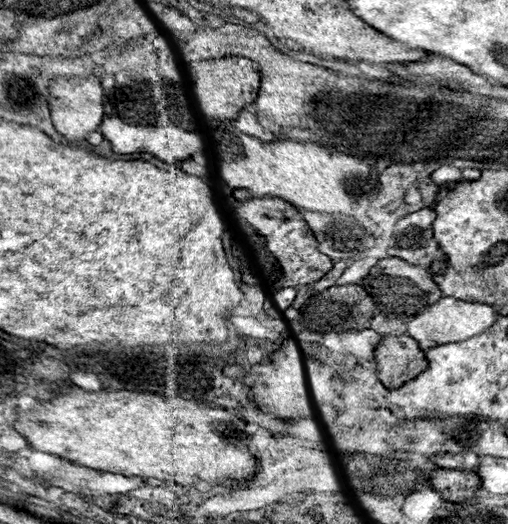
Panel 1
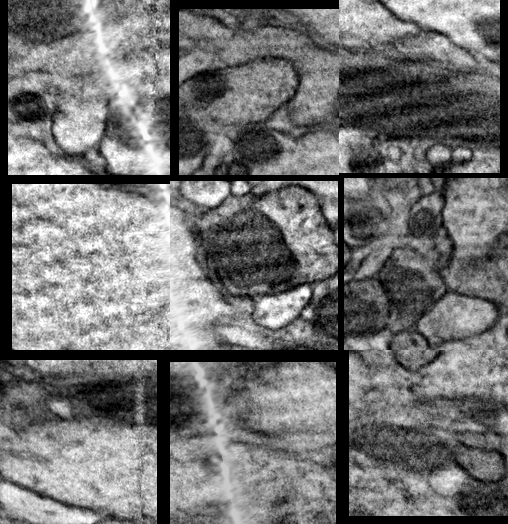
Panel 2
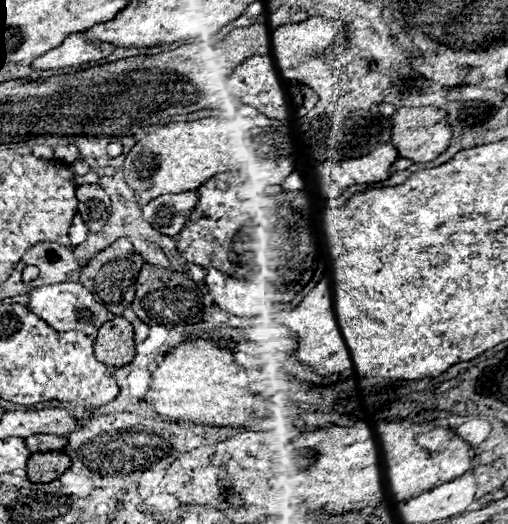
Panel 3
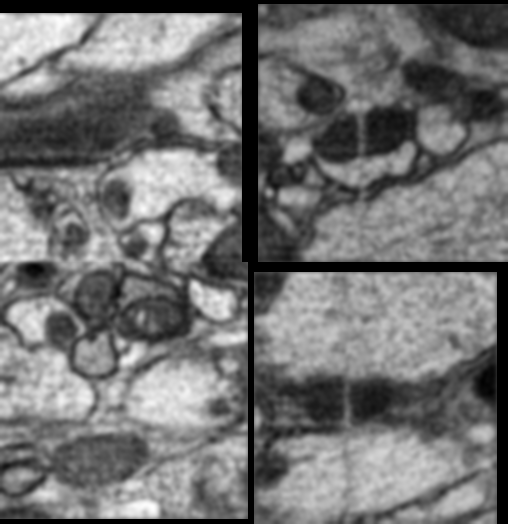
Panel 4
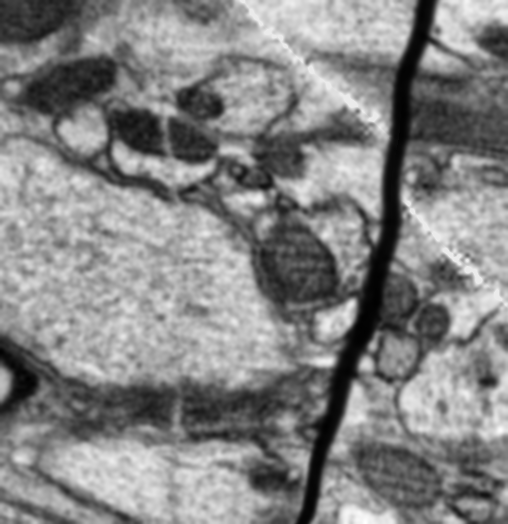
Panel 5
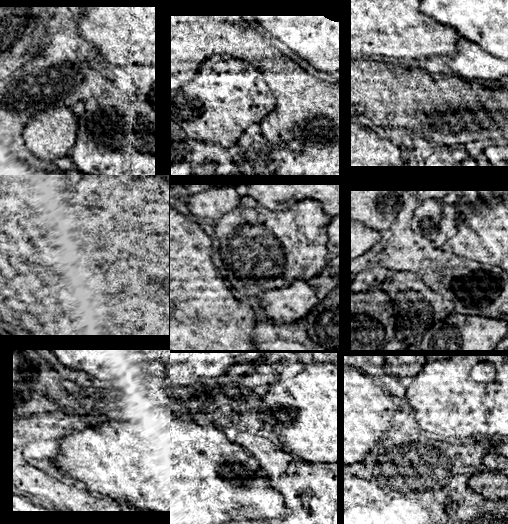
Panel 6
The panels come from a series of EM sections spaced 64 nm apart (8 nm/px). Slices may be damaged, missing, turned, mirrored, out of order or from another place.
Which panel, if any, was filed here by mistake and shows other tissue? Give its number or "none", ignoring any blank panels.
none

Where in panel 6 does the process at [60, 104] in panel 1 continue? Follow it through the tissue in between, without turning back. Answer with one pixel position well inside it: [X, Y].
[52, 135]

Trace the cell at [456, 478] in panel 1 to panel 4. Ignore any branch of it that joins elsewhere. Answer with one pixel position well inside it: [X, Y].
[16, 479]

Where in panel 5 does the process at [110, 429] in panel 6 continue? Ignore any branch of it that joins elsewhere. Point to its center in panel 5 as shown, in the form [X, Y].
[222, 491]

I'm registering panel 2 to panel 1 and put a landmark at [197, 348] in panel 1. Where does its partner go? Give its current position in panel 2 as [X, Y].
[178, 372]

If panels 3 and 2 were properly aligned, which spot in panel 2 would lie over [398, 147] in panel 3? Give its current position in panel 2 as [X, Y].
[99, 143]

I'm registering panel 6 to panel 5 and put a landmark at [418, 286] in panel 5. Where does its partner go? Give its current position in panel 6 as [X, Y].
[436, 303]

